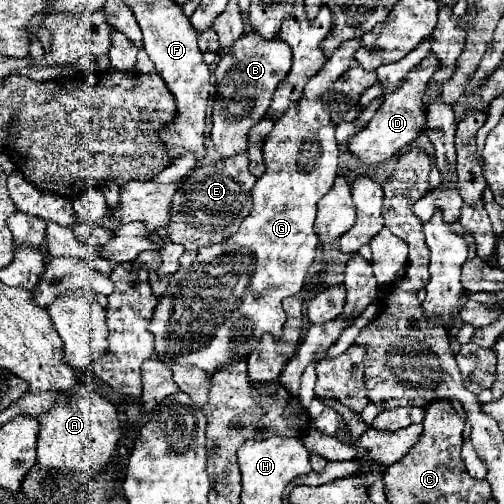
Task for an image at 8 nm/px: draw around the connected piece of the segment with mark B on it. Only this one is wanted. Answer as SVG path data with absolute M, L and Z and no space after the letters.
M256 32L242 34L226 56L216 64L216 92L212 108L212 144L222 158L246 152L246 132L264 118L276 86L286 78L292 66L292 52L280 38L266 40Z

